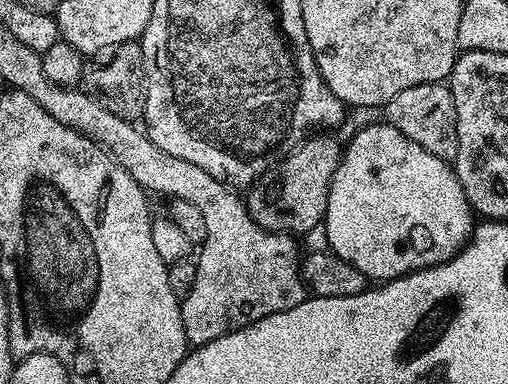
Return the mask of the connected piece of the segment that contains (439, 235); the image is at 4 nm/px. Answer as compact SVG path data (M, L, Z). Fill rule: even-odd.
M386 122L379 123L366 125L361 132L353 134L349 144L343 145L340 164L334 170L332 185L328 191L328 201L322 223L326 230L326 237L329 239L329 249L335 256L350 262L350 266L362 270L362 274L373 281L387 282L396 279L397 276L404 276L408 272L433 268L439 264L445 264L448 260L453 260L457 251L463 248L468 239L472 237L474 213L468 204L466 194L462 190L462 182L458 182L456 169L449 161L434 158L434 154L430 154L430 150L422 150L422 146L418 146L418 142L410 142L410 138L406 138L402 134L402 130L394 130L394 126L390 126Z

